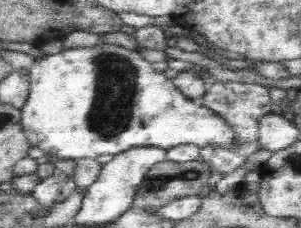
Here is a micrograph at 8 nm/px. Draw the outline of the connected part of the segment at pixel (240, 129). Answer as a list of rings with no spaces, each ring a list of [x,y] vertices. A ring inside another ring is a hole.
[[[215,82],[206,88],[205,96],[201,99],[201,105],[217,113],[225,119],[231,129],[235,131],[235,144],[231,148],[215,148],[205,146],[201,148],[200,158],[204,160],[211,172],[219,172],[227,175],[239,166],[243,166],[250,154],[260,149],[258,143],[258,122],[264,114],[271,113],[271,101],[269,97],[269,87],[261,84],[251,84],[245,82]]]

